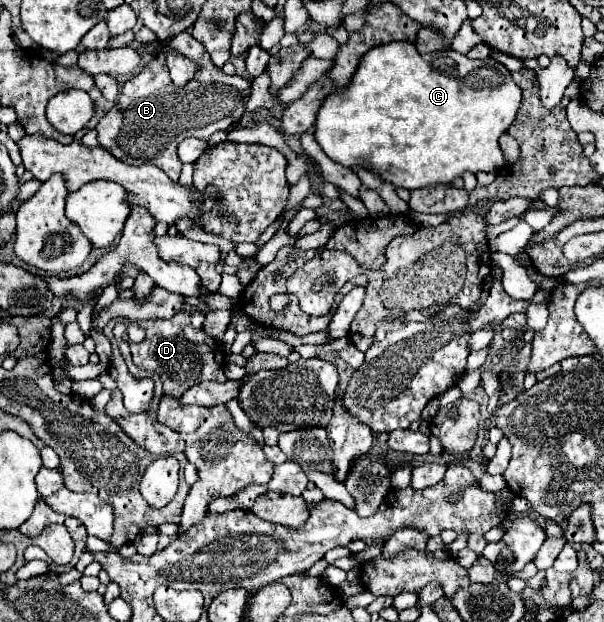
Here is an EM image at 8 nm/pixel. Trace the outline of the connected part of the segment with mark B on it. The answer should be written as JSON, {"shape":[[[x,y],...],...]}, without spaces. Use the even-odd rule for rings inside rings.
{"shape":[[[189,33],[173,37],[169,47],[187,55],[197,65],[195,77],[187,81],[185,87],[175,87],[169,77],[165,57],[157,55],[155,61],[147,63],[143,71],[133,75],[133,79],[123,85],[121,97],[115,101],[113,109],[97,123],[97,133],[99,145],[113,157],[123,159],[129,165],[153,163],[177,181],[183,167],[181,159],[177,159],[179,143],[185,137],[209,139],[211,133],[227,131],[231,125],[239,123],[251,93],[251,81],[239,75],[225,75],[209,61],[209,53],[203,43],[193,39]]]}

